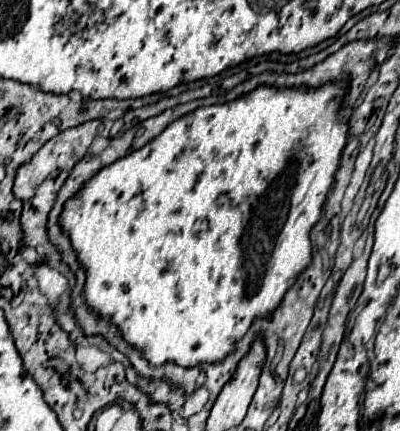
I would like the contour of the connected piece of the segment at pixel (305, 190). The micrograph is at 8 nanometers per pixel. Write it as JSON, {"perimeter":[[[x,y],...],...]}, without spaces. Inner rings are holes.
{"perimeter":[[[349,80],[327,82],[317,88],[293,86],[257,86],[255,90],[241,94],[233,102],[197,108],[175,122],[171,122],[159,136],[149,140],[143,148],[115,160],[113,164],[95,172],[75,196],[71,196],[59,216],[59,226],[65,236],[69,236],[71,246],[77,254],[79,264],[87,274],[83,288],[87,308],[97,316],[109,316],[111,324],[117,326],[121,338],[131,344],[151,366],[161,366],[167,362],[179,364],[183,368],[193,368],[199,364],[219,364],[235,348],[235,344],[247,334],[255,318],[271,318],[281,306],[287,290],[297,282],[299,274],[311,266],[311,228],[321,220],[323,206],[335,184],[335,174],[341,164],[341,152],[349,138],[349,120],[343,118],[343,100],[349,92]]]}

